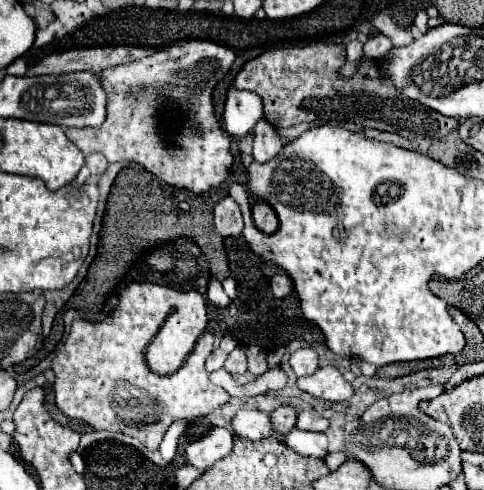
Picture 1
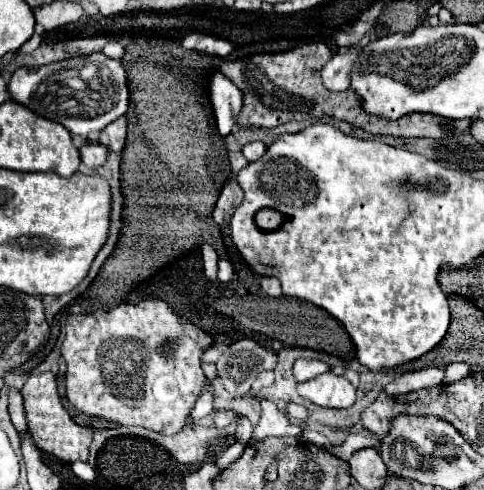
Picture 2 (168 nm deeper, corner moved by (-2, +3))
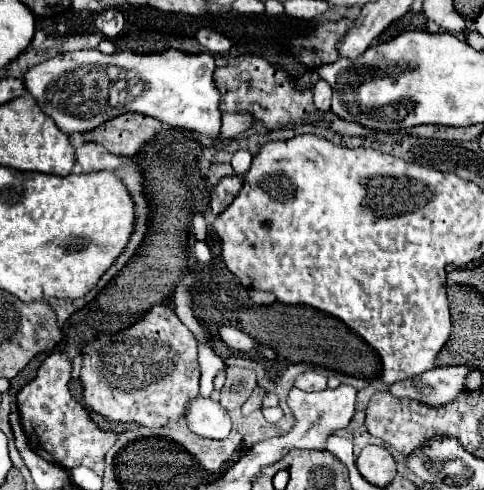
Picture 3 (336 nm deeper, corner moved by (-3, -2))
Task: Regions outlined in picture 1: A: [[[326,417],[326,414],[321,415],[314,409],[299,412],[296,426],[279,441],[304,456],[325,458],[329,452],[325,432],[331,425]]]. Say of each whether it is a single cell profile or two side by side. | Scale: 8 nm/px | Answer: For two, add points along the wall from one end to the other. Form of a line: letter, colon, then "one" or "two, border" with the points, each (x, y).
A: two, border (295, 427), (309, 431), (322, 431), (324, 433)

